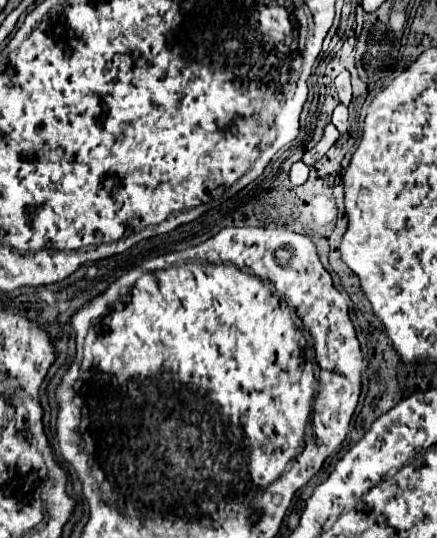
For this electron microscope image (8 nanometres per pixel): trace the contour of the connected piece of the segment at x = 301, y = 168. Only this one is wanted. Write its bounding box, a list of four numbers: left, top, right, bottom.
[290,161,308,185]

